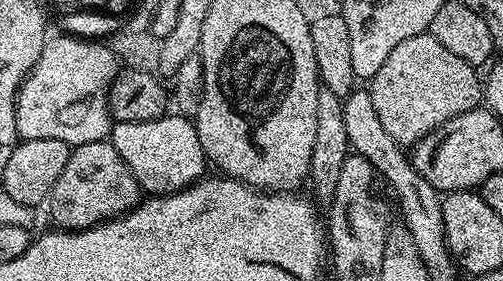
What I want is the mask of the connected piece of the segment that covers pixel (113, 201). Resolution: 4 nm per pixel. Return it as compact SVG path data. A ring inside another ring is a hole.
M112 141L85 142L69 151L67 168L55 180L47 199L52 225L62 230L86 230L111 218L129 213L139 201L135 176L123 164L123 156L115 152Z

